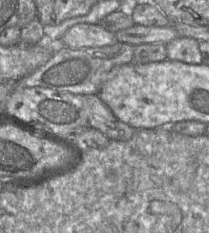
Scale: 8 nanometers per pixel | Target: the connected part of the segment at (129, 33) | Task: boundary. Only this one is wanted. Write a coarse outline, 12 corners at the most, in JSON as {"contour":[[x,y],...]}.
{"contour":[[172,23],[135,24],[117,31],[119,42],[133,46],[180,37]]}

